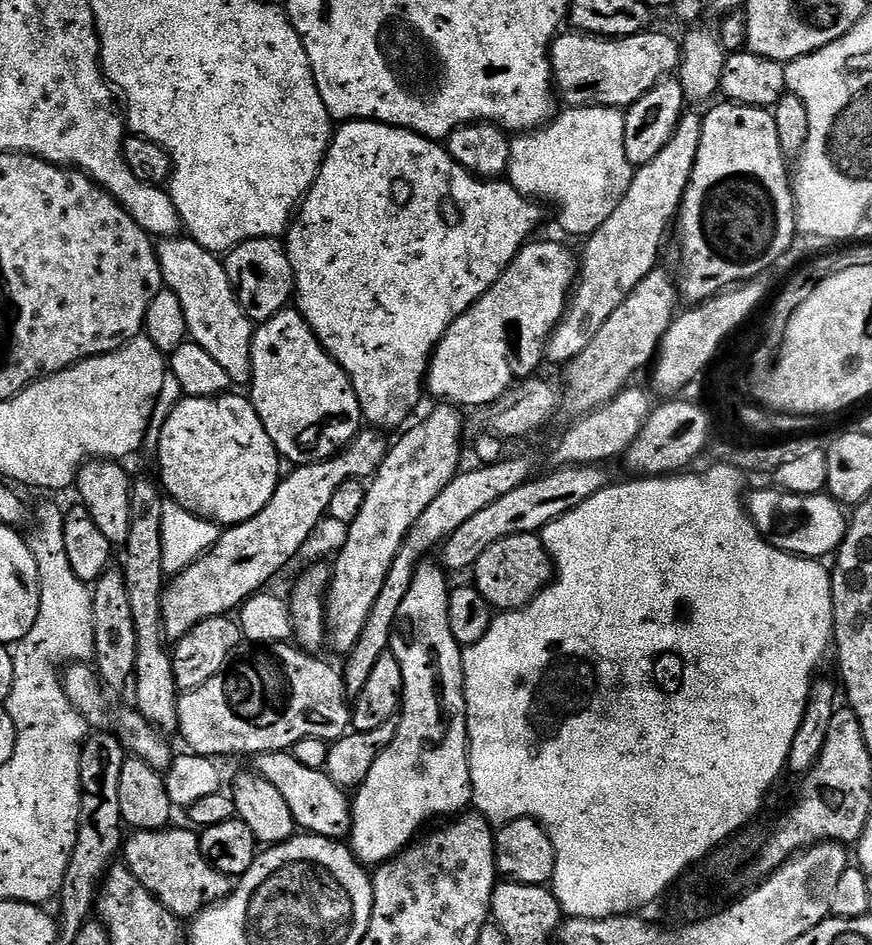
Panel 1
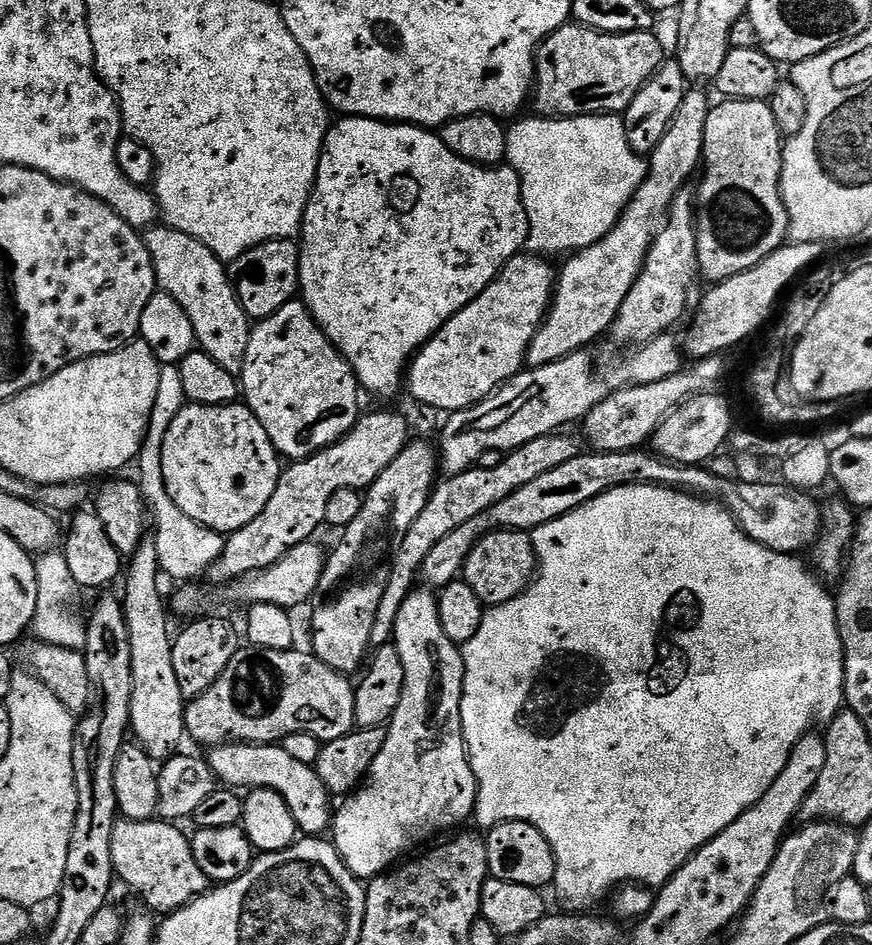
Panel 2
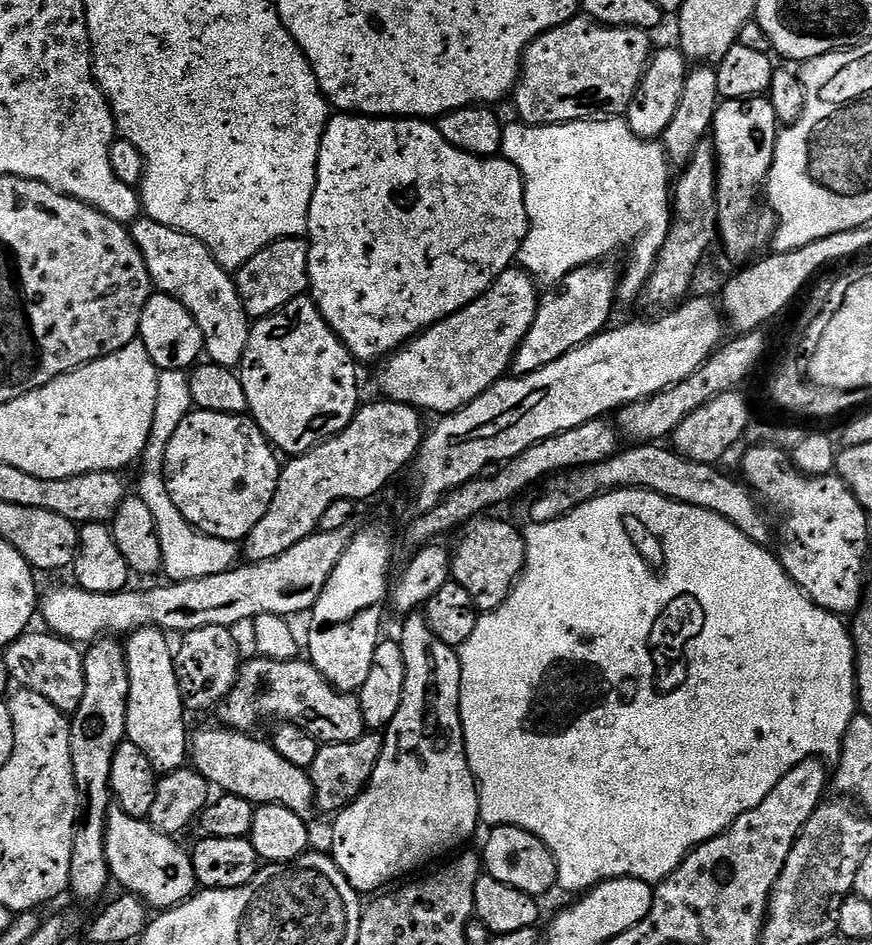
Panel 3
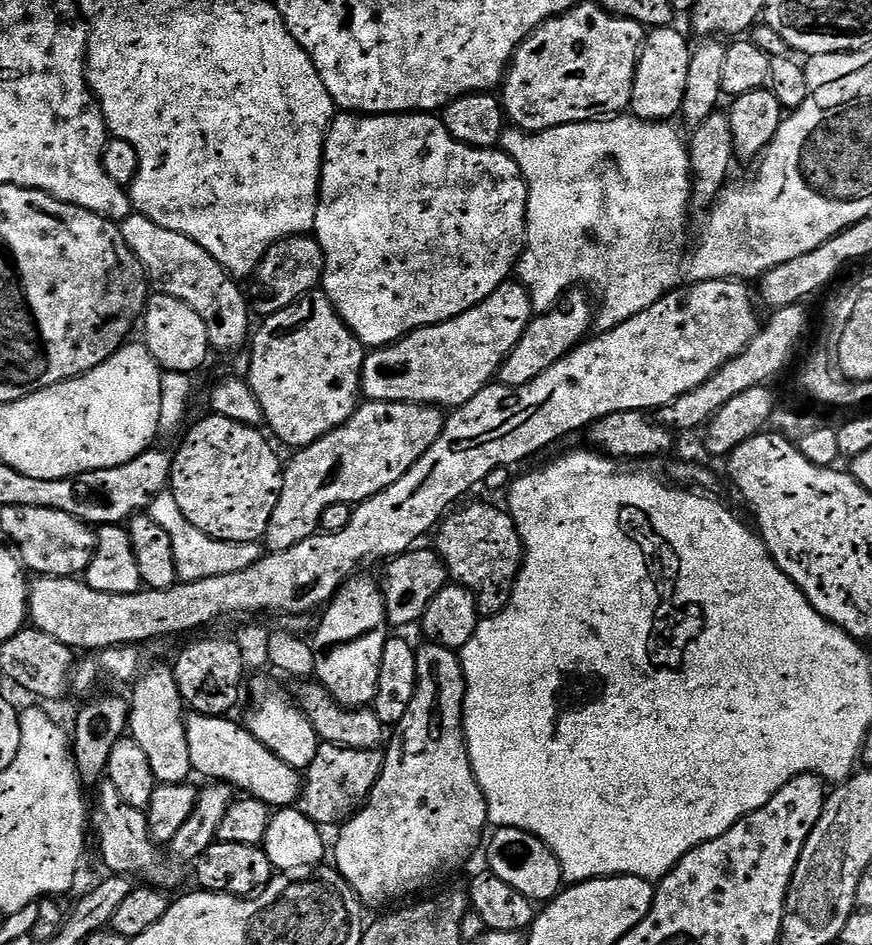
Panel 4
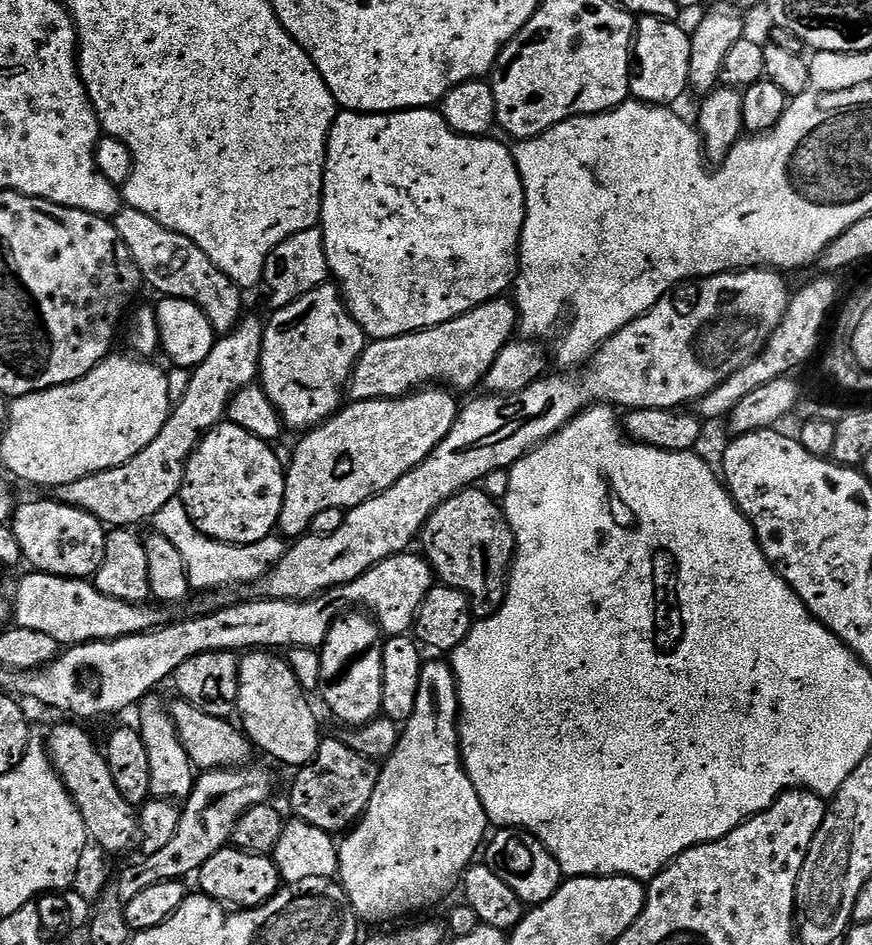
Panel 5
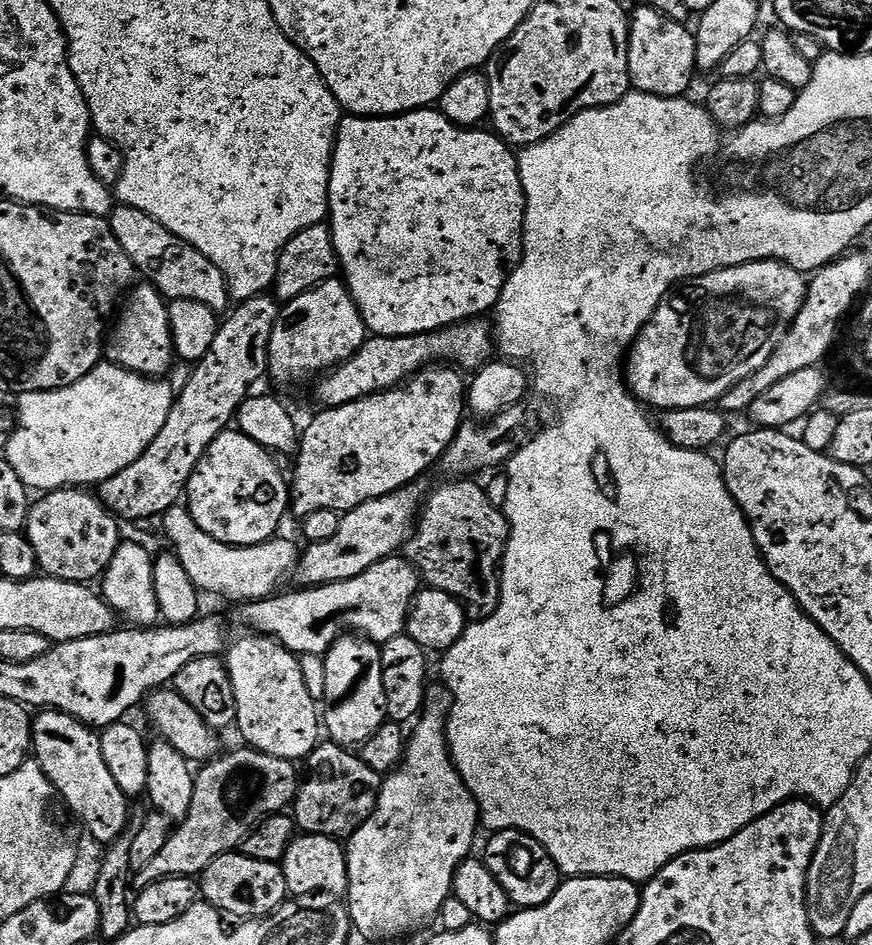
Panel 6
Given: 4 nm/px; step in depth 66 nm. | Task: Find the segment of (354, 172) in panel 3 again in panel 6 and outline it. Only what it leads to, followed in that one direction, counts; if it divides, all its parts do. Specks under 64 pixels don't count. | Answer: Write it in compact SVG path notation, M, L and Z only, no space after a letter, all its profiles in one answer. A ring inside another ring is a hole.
M431 107L422 108L414 112L402 112L398 116L378 116L369 118L367 116L345 115L340 121L340 126L336 130L336 147L332 149L332 169L330 170L330 182L328 183L328 216L330 217L330 227L334 238L334 250L340 259L342 269L342 279L347 284L354 302L364 319L364 327L374 336L417 336L423 332L438 332L442 328L449 328L451 324L458 324L466 320L475 320L491 313L495 309L496 303L500 301L500 291L504 289L509 274L520 262L520 254L524 251L524 191L520 181L520 165L515 151L499 136L491 131L473 130L470 128L459 128L456 124L451 124L439 110Z

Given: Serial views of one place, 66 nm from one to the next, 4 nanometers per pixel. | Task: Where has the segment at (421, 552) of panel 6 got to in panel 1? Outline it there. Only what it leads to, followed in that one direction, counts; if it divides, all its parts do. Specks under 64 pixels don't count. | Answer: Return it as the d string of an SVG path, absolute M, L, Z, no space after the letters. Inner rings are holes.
M527 532L494 542L494 546L490 546L484 551L482 558L478 558L474 575L476 575L474 587L493 609L511 610L525 608L543 588L552 583L554 565L539 535Z

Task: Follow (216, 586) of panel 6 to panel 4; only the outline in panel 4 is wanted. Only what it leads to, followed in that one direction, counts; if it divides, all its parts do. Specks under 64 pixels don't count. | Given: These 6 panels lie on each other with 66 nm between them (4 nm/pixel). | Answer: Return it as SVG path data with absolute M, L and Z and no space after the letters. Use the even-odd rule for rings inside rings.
M171 491L159 492L146 509L146 514L154 522L158 522L158 526L162 526L162 530L166 530L166 535L170 537L176 574L181 581L218 578L218 574L238 574L238 570L246 570L260 561L262 548L257 542L226 542L202 534L202 530L191 524L182 514L182 510L178 510L178 502L172 497Z

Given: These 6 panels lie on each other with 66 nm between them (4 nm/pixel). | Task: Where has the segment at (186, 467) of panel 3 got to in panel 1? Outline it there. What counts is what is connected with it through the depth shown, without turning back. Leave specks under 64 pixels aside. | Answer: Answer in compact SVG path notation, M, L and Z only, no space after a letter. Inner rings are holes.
M232 395L206 398L189 396L181 399L160 431L158 480L163 491L167 495L169 492L172 495L169 497L186 511L202 520L210 520L216 526L241 524L254 518L267 506L270 498L274 498L282 479L279 472L282 457L276 451L274 442L270 442L270 434L266 434L266 426L262 426L251 399L247 395Z

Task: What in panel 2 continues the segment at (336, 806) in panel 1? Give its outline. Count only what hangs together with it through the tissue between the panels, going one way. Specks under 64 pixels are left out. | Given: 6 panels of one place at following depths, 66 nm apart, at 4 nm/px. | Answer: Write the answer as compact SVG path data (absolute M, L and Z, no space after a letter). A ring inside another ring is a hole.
M220 744L207 753L206 759L217 781L229 789L265 788L278 794L290 806L297 829L305 837L316 838L329 831L334 812L331 807L328 809L328 787L318 778L313 765L298 762L280 744Z

